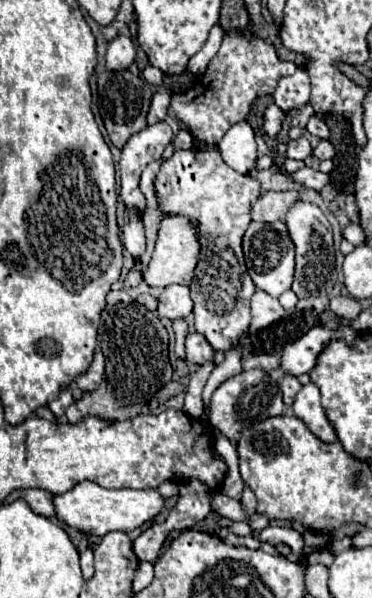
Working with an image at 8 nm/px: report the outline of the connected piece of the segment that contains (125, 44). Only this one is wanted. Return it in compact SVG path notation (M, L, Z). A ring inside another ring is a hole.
M117 36L109 42L107 46L107 54L105 54L105 60L107 60L107 68L109 70L127 70L129 64L133 62L135 58L135 48L133 48L133 42L129 36Z

